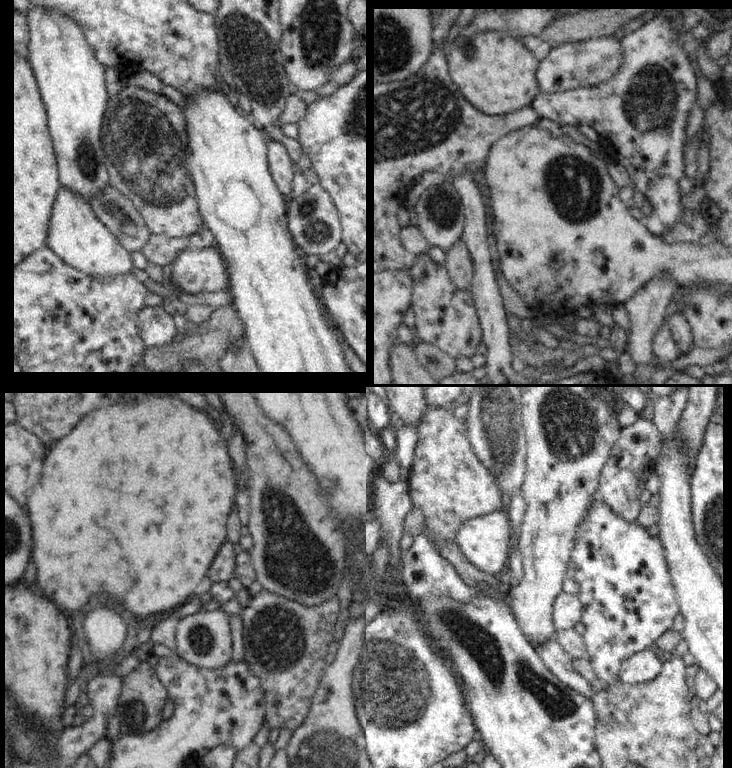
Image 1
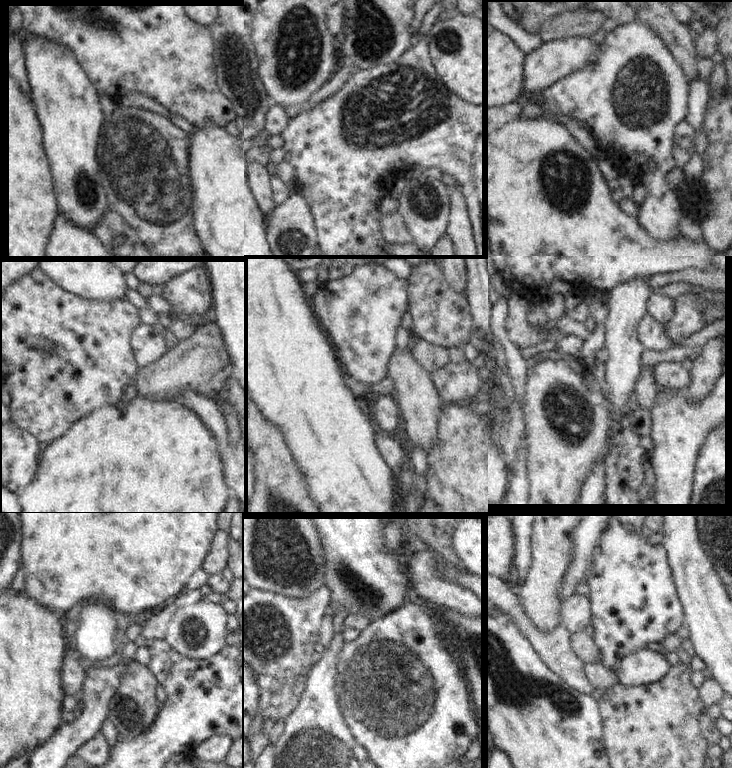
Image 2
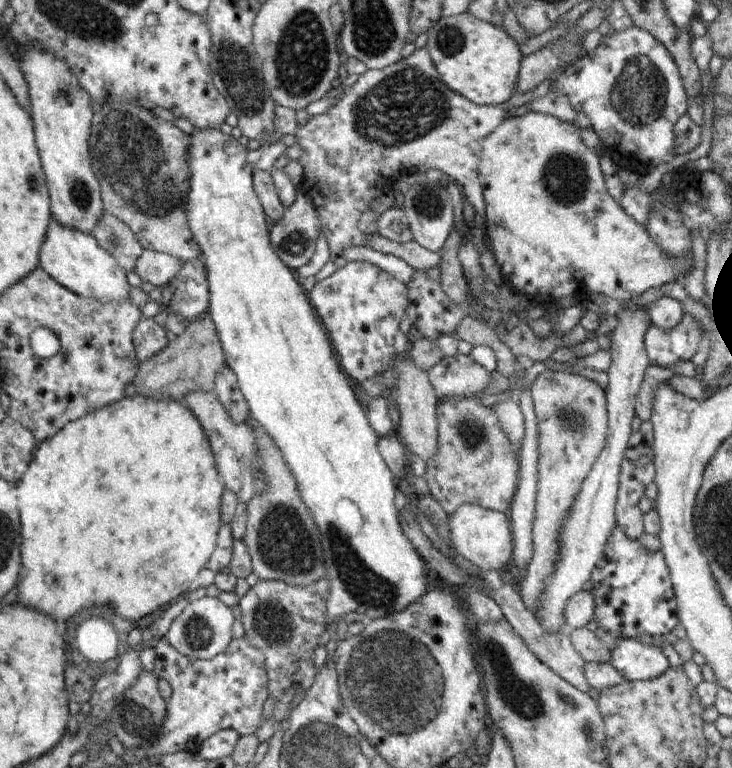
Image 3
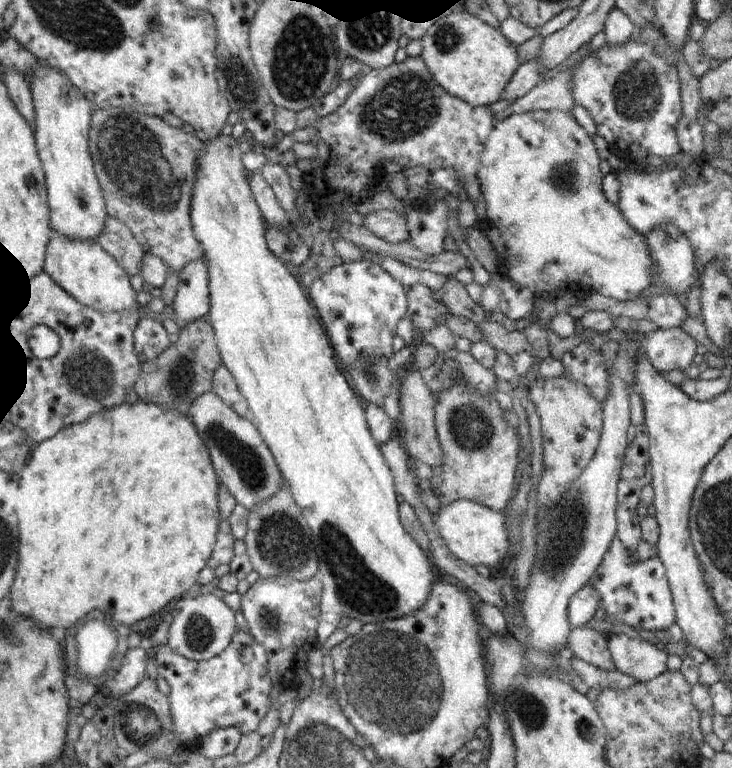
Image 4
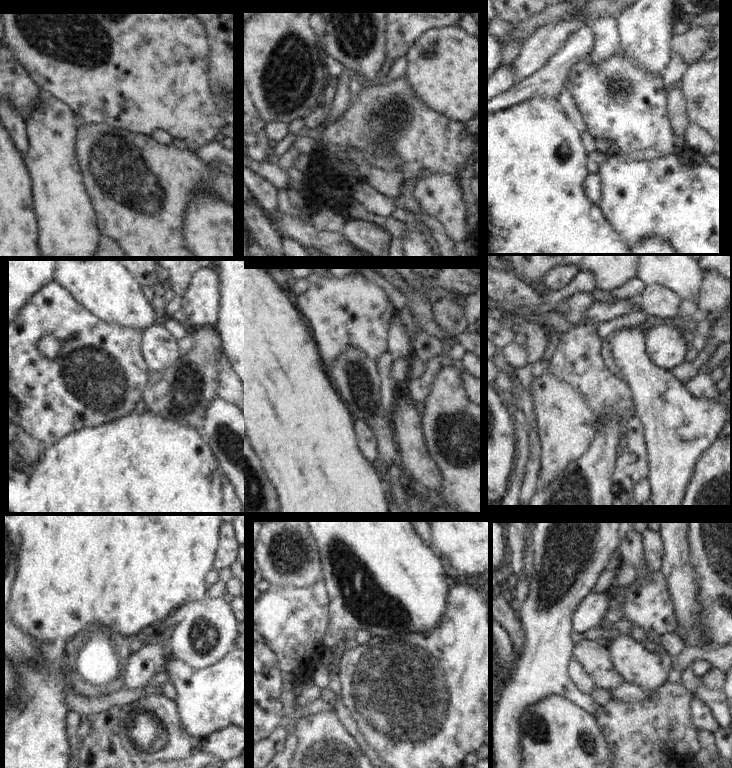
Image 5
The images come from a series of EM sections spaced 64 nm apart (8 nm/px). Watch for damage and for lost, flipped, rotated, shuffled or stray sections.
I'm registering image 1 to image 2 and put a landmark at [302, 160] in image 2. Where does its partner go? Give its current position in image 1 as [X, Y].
[322, 149]

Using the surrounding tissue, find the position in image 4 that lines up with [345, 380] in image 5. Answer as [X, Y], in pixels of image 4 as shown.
[353, 368]

